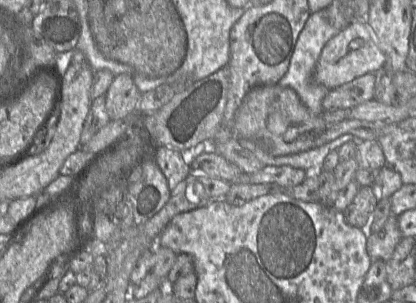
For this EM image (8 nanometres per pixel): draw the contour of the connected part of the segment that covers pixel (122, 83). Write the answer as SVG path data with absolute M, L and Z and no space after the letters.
M130 74L116 75L105 95L110 120L128 119L136 113L141 95Z

